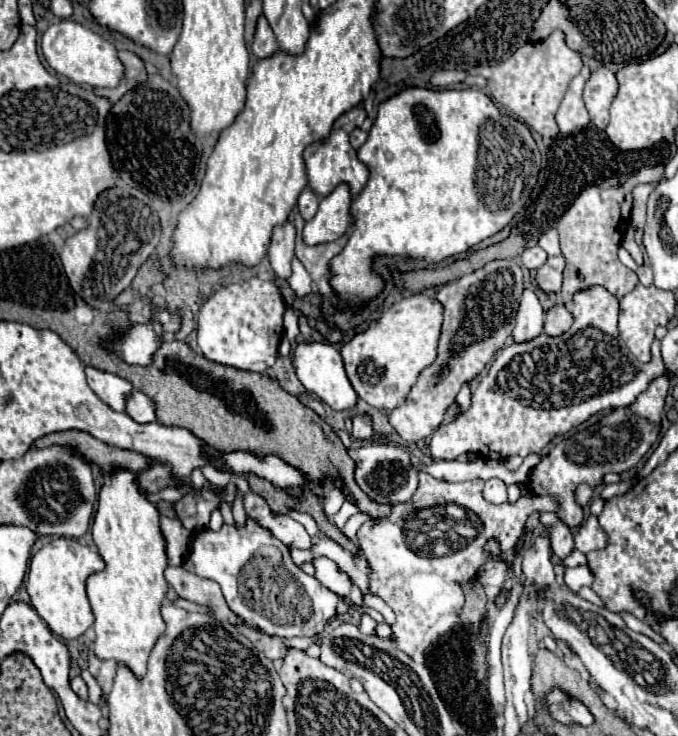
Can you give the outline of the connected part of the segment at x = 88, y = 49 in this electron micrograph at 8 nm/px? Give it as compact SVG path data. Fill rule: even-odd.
M60 21L50 25L42 35L42 55L58 75L64 75L78 85L116 87L124 75L124 67L114 45L76 21Z

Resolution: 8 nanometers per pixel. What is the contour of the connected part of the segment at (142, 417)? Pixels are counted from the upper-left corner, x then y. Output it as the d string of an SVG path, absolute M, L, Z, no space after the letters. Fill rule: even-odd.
M134 391L134 397L130 397L130 405L126 407L126 413L136 421L136 423L152 423L156 421L156 405L150 397L146 397L140 391Z

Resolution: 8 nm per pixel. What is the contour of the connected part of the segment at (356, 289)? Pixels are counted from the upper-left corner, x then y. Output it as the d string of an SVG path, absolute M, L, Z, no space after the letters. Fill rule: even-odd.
M404 89L400 95L380 105L378 117L368 133L368 141L358 149L358 159L368 167L370 177L362 193L350 205L350 215L354 219L350 237L344 249L332 257L328 265L330 287L338 297L336 311L350 309L354 313L360 313L360 307L368 305L384 289L382 275L374 273L376 255L404 255L410 259L424 259L428 263L442 263L446 257L468 251L480 241L502 231L512 221L528 201L540 171L540 153L530 129L522 121L502 115L490 97L478 89ZM474 173L478 177L478 185L474 181ZM478 189L486 193L486 201L482 201Z

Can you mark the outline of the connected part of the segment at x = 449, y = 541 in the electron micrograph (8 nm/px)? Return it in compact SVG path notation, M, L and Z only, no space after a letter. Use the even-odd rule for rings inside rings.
M482 479L462 481L462 483L450 483L440 481L430 485L420 485L418 493L430 493L430 509L424 513L416 509L412 501L398 503L392 507L392 513L384 519L366 521L357 531L357 542L362 547L364 557L370 563L370 591L378 597L382 597L396 613L396 623L392 625L394 631L394 645L396 649L404 651L406 655L412 655L416 651L416 645L424 641L430 635L430 629L448 615L458 615L464 607L464 593L460 589L462 581L474 579L478 565L486 561L486 553L482 553L482 545L490 537L498 537L502 551L510 551L516 547L520 535L524 533L524 523L530 513L534 511L554 511L554 499L552 497L534 497L534 495L522 495L514 505L492 505L482 497Z

